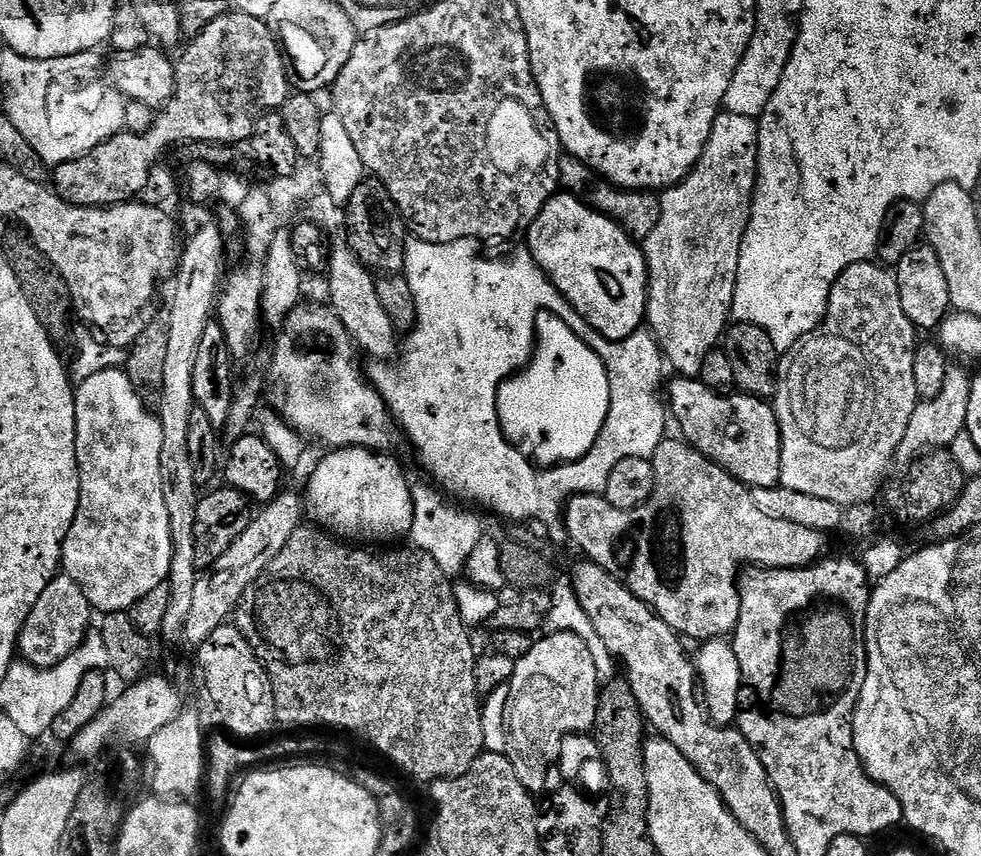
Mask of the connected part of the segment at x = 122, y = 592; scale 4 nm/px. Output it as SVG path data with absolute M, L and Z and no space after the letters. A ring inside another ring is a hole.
M119 367L102 370L79 381L76 393L76 461L80 497L74 522L64 539L62 572L82 590L89 605L100 612L127 613L170 574L171 532L169 513L162 498L159 466L162 426L157 413L136 392Z

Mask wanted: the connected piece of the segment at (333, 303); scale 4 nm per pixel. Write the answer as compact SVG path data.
M333 247L326 260L329 282L329 307L342 322L353 343L378 362L393 359L398 352L398 333L378 299L376 280L367 265L361 263L348 247Z

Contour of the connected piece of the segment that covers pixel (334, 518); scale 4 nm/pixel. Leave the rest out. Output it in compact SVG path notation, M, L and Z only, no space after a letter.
M334 448L325 453L308 480L308 489L302 492L302 508L307 519L309 516L313 525L341 541L355 542L360 546L384 546L399 541L396 540L399 536L407 537L414 522L412 484L404 477L399 464L391 460L391 455L373 452L370 448Z

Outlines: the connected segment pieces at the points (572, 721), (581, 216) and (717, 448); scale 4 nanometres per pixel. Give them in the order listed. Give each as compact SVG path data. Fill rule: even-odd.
M548 632L533 643L528 656L516 660L516 669L507 684L509 697L506 698L505 706L504 755L508 757L510 766L514 766L518 782L522 782L522 786L529 794L537 794L536 792L542 791L548 784L548 771L551 768L553 771L557 767L561 742L567 736L587 733L594 728L602 681L594 666L594 658L590 658L590 650L586 650L582 638L569 632Z
M567 194L559 195L549 195L538 218L526 229L527 251L532 253L538 267L552 281L569 306L598 335L605 336L610 341L630 338L630 334L641 331L648 311L648 267L641 245L631 240L613 220L598 214L578 198Z
M676 378L668 388L666 404L671 419L673 416L680 427L679 435L684 438L688 438L688 435L696 436L691 437L692 447L697 448L703 456L711 458L720 468L726 469L749 489L777 487L780 482L780 424L776 420L775 407L767 399L758 396L719 396L718 393L711 392L702 381L700 378Z

